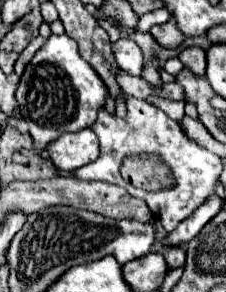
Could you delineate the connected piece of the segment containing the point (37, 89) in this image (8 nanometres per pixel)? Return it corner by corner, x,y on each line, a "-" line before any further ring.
52,34
48,38
46,46
42,46
42,50
38,50
26,66
16,92
20,114
30,126
30,136
38,154
62,134
92,126
98,110
106,102
106,96
106,84
98,78
98,74
94,74
94,70
90,70
90,64
86,64
86,60
78,54
78,44
66,34

